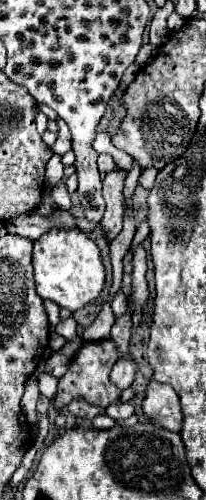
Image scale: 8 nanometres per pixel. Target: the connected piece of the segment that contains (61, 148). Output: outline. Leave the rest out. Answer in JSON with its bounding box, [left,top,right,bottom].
[50,119,72,155]

